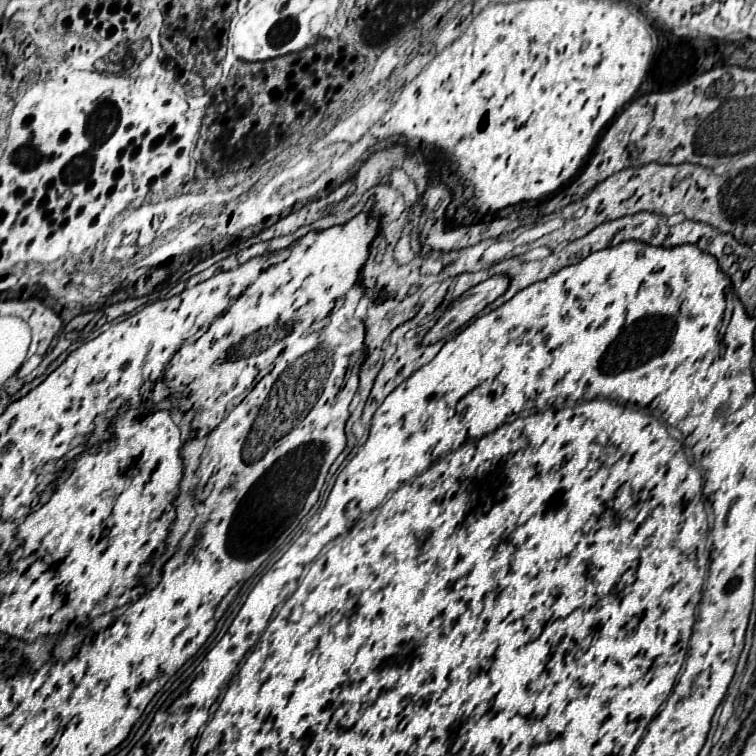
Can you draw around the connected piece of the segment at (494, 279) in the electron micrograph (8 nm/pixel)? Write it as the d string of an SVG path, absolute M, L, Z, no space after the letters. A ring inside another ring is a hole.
M490 276L488 280L476 284L468 292L464 292L460 298L456 298L446 314L424 334L422 344L438 342L440 338L446 338L454 330L462 328L466 322L470 322L480 310L484 310L488 304L492 304L498 296L502 296L510 286L508 276Z

